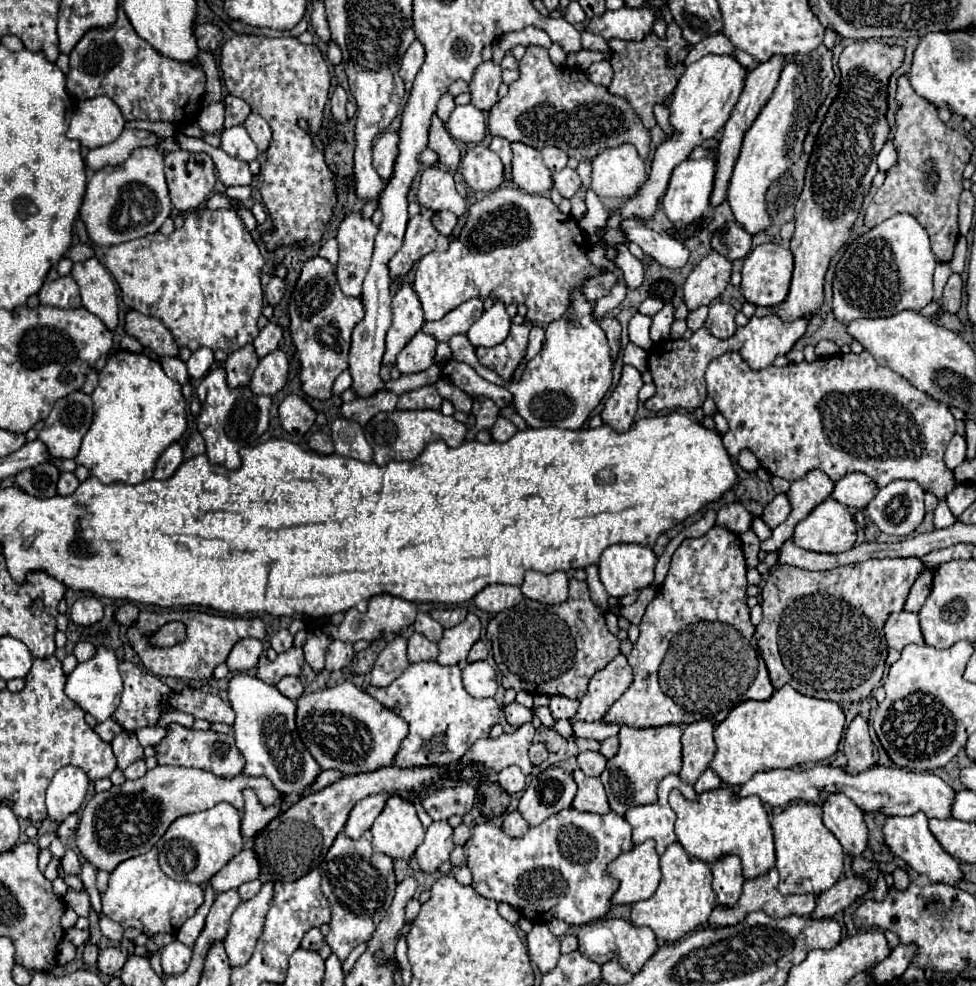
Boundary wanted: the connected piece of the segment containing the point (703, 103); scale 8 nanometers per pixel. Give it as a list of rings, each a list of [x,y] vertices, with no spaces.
[[[707,54],[701,60],[687,66],[685,74],[677,82],[677,88],[673,92],[673,102],[669,106],[669,110],[671,110],[669,124],[673,126],[673,134],[669,134],[657,146],[649,178],[639,186],[639,190],[619,210],[611,210],[607,216],[607,226],[605,226],[605,232],[601,236],[607,260],[615,260],[617,258],[617,246],[627,244],[625,230],[623,230],[621,222],[625,218],[633,218],[633,220],[641,220],[641,222],[651,220],[653,214],[657,212],[659,200],[663,198],[663,194],[669,186],[669,180],[671,180],[675,166],[681,164],[683,160],[687,160],[697,144],[703,144],[707,138],[713,138],[725,126],[725,122],[729,120],[731,110],[737,104],[737,98],[741,94],[743,78],[745,78],[745,68],[731,56]]]

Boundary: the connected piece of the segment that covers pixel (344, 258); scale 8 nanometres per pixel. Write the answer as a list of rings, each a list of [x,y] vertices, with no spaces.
[[[361,212],[347,214],[339,224],[337,280],[343,294],[355,296],[355,298],[361,296],[361,286],[371,264],[377,232],[379,232],[379,226],[363,218]]]

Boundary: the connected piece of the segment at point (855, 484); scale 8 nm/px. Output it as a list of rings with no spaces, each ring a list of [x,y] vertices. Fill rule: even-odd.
[[[853,472],[835,484],[835,490],[831,496],[853,510],[861,510],[877,496],[877,492],[879,492],[879,486],[873,478],[861,472]]]

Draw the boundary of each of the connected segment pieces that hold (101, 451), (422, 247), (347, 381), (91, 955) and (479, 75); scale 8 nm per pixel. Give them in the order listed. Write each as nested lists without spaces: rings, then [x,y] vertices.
[[[117,350],[99,372],[99,386],[91,396],[95,414],[75,462],[89,468],[103,484],[123,482],[133,486],[151,480],[161,452],[177,442],[187,428],[187,401],[179,382],[171,380],[157,360]]]
[[[421,206],[421,212],[409,218],[403,246],[387,264],[393,286],[401,282],[401,278],[413,268],[415,262],[419,262],[419,258],[429,252],[445,252],[449,248],[449,238],[439,234],[433,226],[433,214],[435,212],[431,208]]]
[[[345,370],[345,372],[341,372],[339,374],[339,378],[335,380],[335,386],[333,386],[333,392],[337,394],[337,396],[341,396],[347,388],[351,388],[351,384],[353,384],[353,380],[351,380],[351,374]]]
[[[85,944],[85,950],[83,950],[83,962],[87,964],[87,968],[93,968],[97,964],[97,956],[99,956],[99,948],[95,944]]]
[[[483,62],[469,84],[471,104],[483,112],[489,112],[499,102],[497,96],[499,84],[501,84],[501,66],[493,62]]]

